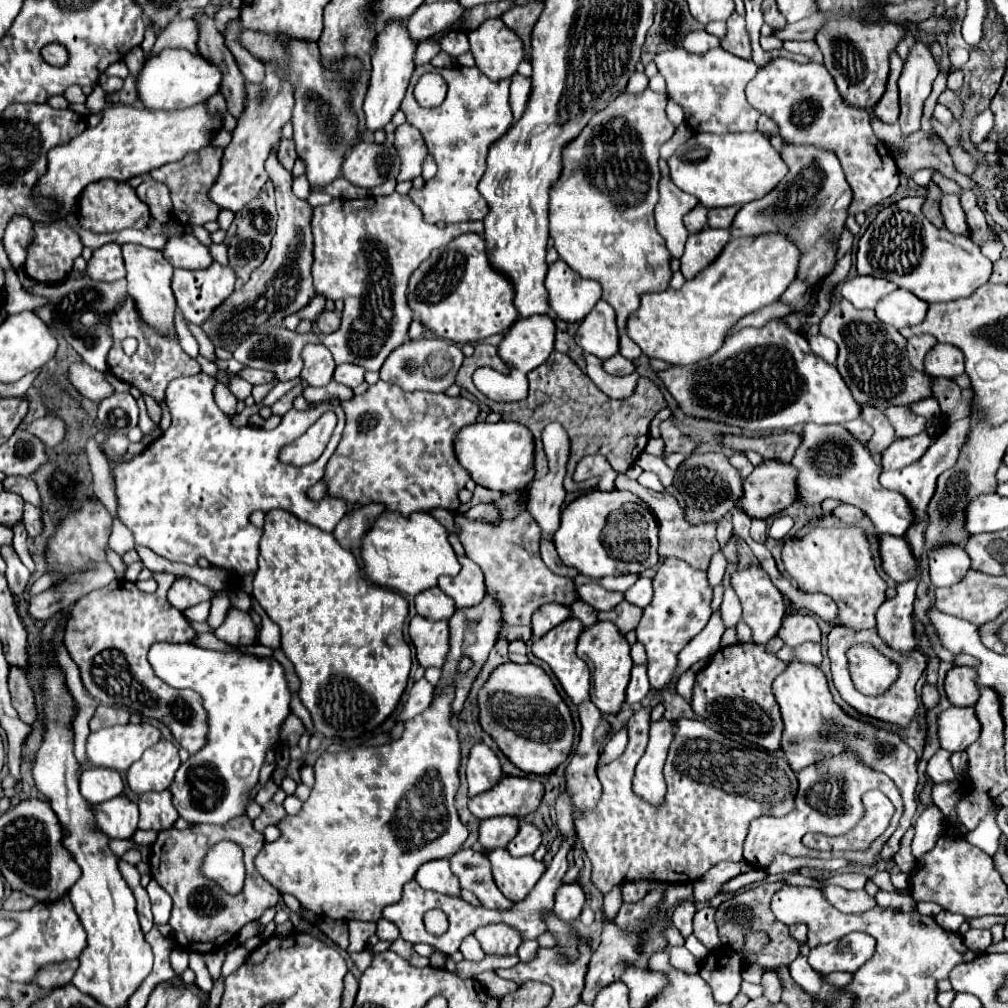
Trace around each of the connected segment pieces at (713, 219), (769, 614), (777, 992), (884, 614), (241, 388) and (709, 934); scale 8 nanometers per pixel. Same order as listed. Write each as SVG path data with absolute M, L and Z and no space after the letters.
M721 207L721 209L709 209L709 227L715 227L715 229L729 229L733 219L735 219L735 213L739 211L741 207Z
M749 565L745 569L737 569L731 575L731 587L735 589L735 593L741 601L743 621L753 629L753 641L767 643L771 637L775 637L781 627L781 619L785 615L785 603L783 603L783 595L771 583L769 575L759 565Z
M765 973L763 975L763 979L761 979L761 985L763 985L763 995L771 1001L771 1003L775 1003L775 1001L779 1001L781 999L781 983L777 983L779 979L777 979L777 975L775 973Z
M917 577L905 583L897 583L897 597L883 603L877 611L877 631L881 639L901 653L907 653L915 647L911 613L917 583Z
M227 373L229 375L229 389L231 393L239 399L239 401L245 401L245 397L251 395L253 386L250 383L247 383L245 379L239 379L235 373Z
M701 907L695 917L693 917L693 935L709 949L717 949L719 947L719 937L717 937L717 927L713 921L713 907Z

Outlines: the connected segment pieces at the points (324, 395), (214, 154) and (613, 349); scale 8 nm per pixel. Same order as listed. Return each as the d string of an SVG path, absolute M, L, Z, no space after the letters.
M331 381L329 385L325 387L319 387L319 389L313 389L313 387L305 387L303 389L303 397L309 401L309 403L321 403L321 401L327 401L327 399L339 399L339 401L345 401L345 399L351 399L353 397L353 391L337 381Z
M205 147L199 153L189 153L185 159L181 159L177 163L169 163L169 165L159 167L157 171L149 173L151 179L155 179L159 183L165 183L171 189L171 201L173 201L175 219L181 225L195 227L195 225L205 225L207 221L215 221L217 219L219 207L207 199L207 191L217 179L221 155L223 155L221 147Z
M599 301L593 311L581 321L575 333L577 345L599 359L611 359L619 353L619 331L615 325L615 311L609 303Z

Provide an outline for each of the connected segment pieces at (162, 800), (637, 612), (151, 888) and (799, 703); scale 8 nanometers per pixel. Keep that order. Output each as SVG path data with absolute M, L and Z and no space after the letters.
M161 791L161 793L145 793L139 799L139 829L155 829L163 831L173 825L173 821L179 817L177 809L171 803L171 793Z
M621 601L611 611L599 613L599 621L615 623L617 629L625 635L625 633L629 633L629 631L633 631L637 627L637 623L641 621L641 615L643 615L641 607L633 607L633 603L629 605L629 601Z
M153 879L147 885L147 893L149 893L151 905L153 905L153 923L155 925L167 925L169 915L171 915L171 897Z
M791 659L781 675L773 681L773 695L781 707L781 719L783 719L783 739L781 749L785 753L787 763L797 773L805 769L809 763L829 759L831 755L841 755L845 751L853 751L865 763L865 767L873 767L873 771L881 771L893 779L897 789L903 797L903 817L895 833L889 837L889 841L881 849L881 861L891 859L899 851L899 841L903 833L911 827L915 811L917 811L917 755L915 751L905 743L905 739L897 731L879 729L863 719L855 719L847 715L835 701L829 691L829 683L825 679L825 673L811 663Z

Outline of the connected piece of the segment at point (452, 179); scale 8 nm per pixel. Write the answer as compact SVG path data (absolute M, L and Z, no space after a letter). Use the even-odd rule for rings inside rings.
M433 65L417 67L407 89L407 97L401 103L401 111L407 115L407 123L417 127L425 139L429 153L437 161L437 175L425 183L421 191L411 189L409 197L421 207L423 219L427 223L461 223L483 219L487 213L487 203L477 191L477 183L485 173L485 159L489 145L505 135L511 125L511 107L509 107L509 83L507 79L489 81L488 77L477 71L477 67L449 67L437 69ZM427 73L439 73L447 85L447 99L435 109L423 109L415 103L413 87L417 79ZM473 101L473 105L471 105Z

